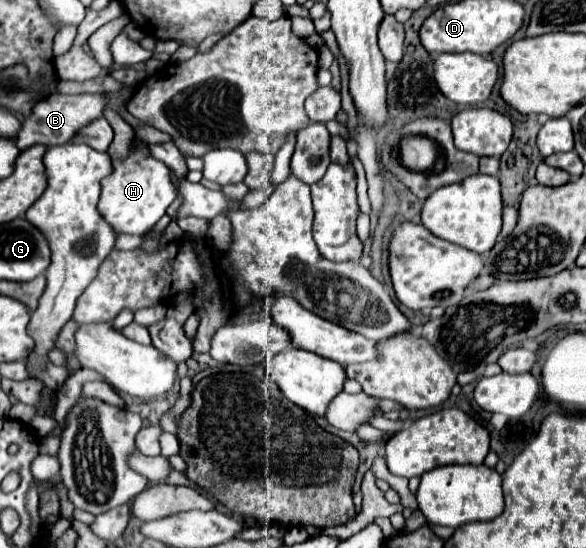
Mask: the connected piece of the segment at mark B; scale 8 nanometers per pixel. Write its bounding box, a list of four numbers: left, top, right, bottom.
[17,93,107,149]

